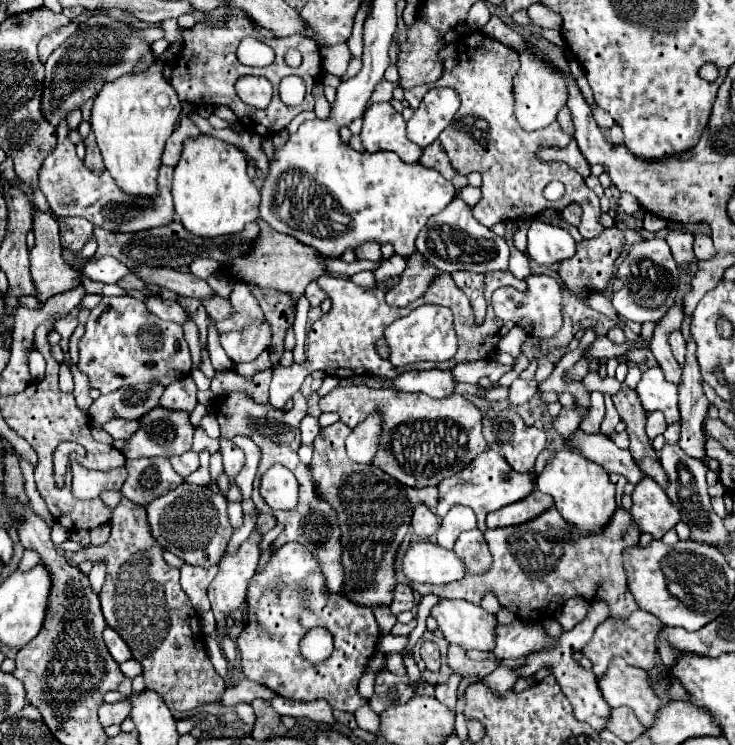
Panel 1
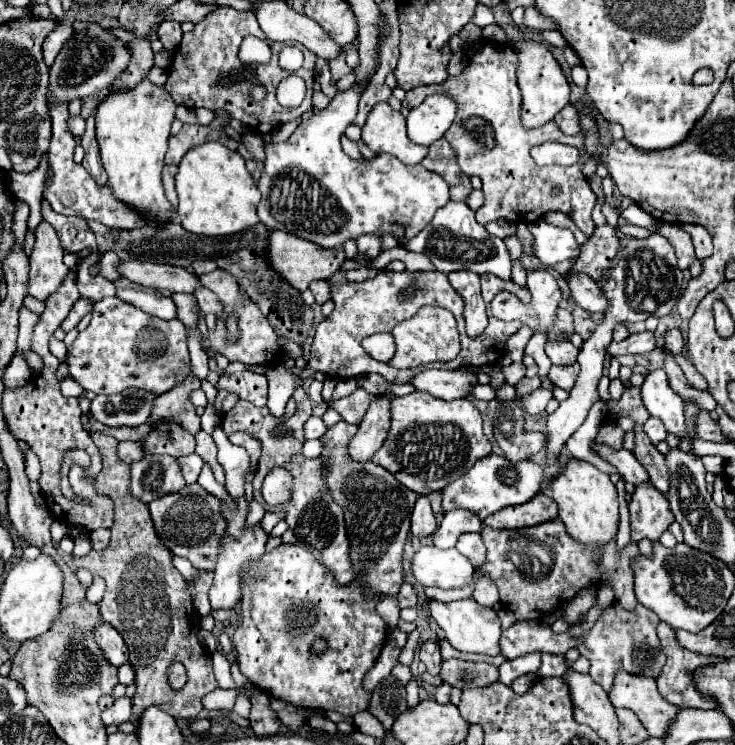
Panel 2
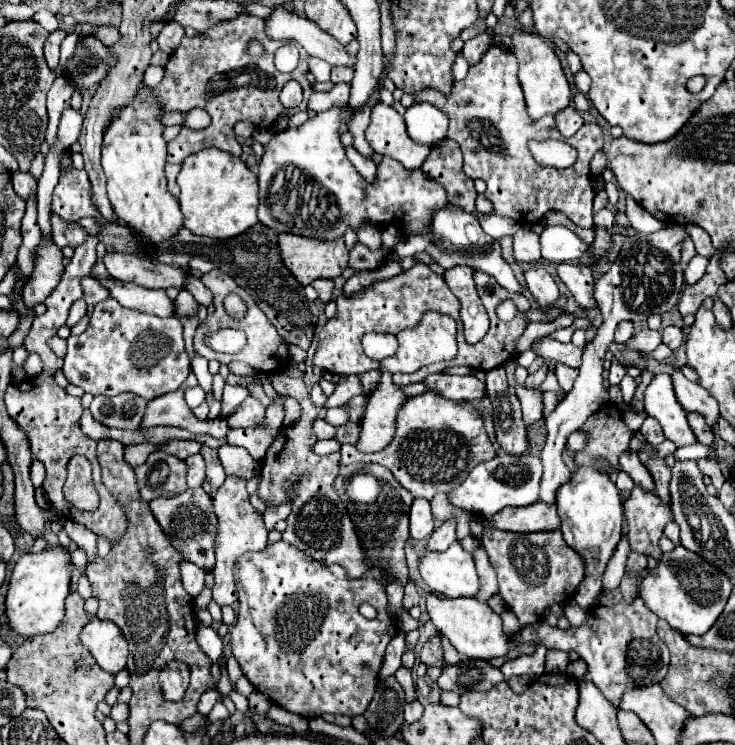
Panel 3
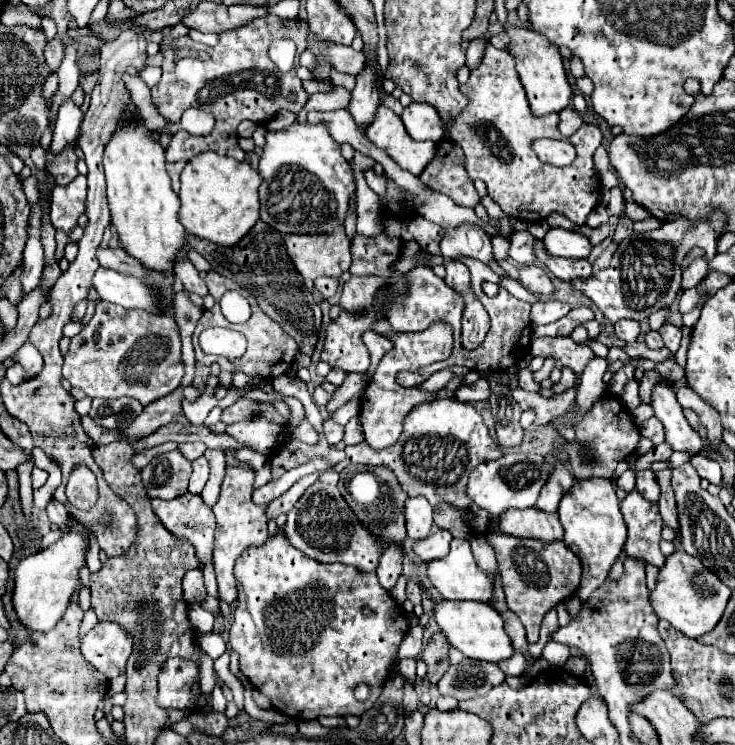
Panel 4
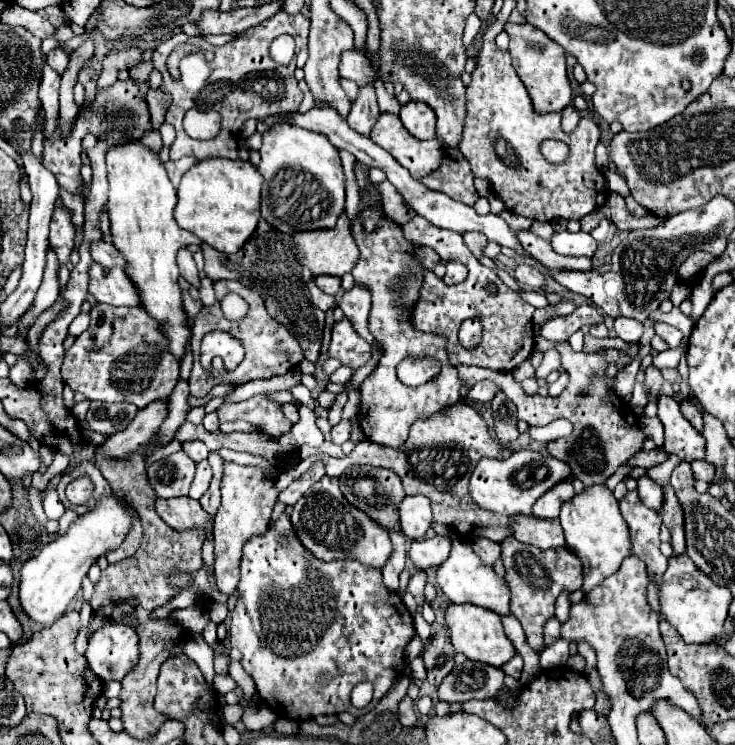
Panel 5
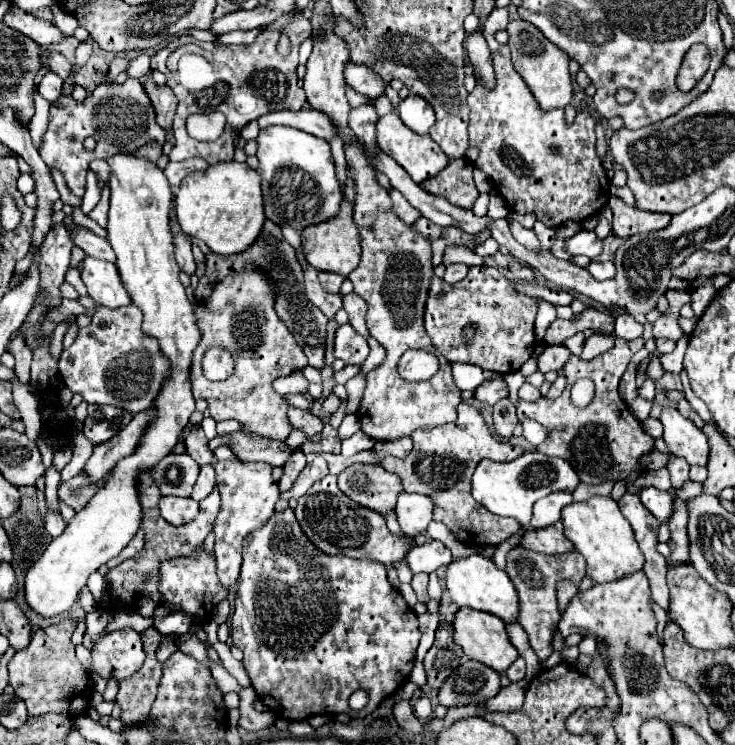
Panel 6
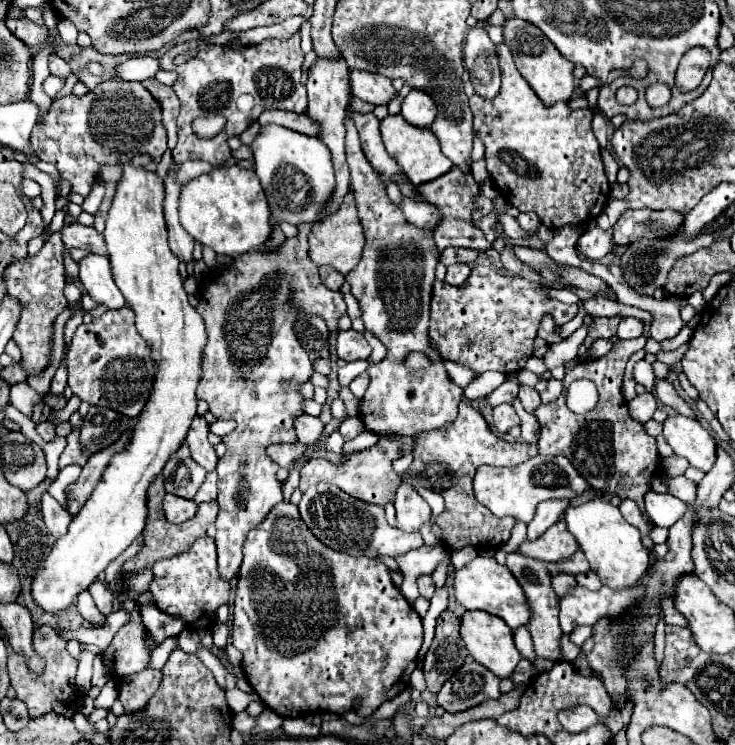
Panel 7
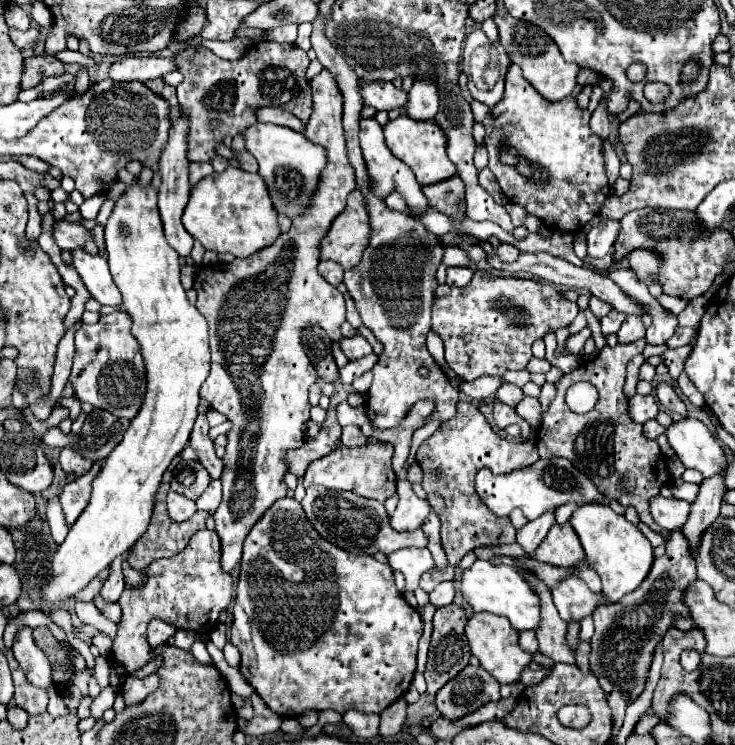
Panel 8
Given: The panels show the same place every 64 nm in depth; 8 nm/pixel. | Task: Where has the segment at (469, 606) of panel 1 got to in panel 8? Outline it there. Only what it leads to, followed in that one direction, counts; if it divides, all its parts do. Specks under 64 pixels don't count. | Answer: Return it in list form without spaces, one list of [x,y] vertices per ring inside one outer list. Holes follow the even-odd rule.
[[[478,612],[468,618],[466,638],[470,644],[470,652],[480,660],[480,666],[488,670],[500,684],[518,682],[520,672],[532,662],[532,654],[524,652],[518,646],[518,632],[510,626],[510,622],[502,616],[492,616],[488,612]]]

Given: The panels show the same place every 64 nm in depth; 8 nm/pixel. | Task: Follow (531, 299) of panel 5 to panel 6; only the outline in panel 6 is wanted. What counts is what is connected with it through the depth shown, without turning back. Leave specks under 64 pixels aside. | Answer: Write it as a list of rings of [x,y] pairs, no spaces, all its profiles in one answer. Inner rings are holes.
[[[538,298],[536,302],[538,302],[538,308],[540,308],[540,316],[536,318],[536,338],[542,340],[548,324],[556,320],[556,308],[550,302],[542,300],[542,298]]]

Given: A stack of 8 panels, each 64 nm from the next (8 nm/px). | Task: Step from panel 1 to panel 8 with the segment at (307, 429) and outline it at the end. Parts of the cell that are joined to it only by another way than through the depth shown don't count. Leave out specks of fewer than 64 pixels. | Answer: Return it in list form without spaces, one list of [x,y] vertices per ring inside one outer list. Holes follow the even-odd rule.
[[[350,424],[342,428],[342,444],[344,446],[364,446],[366,444],[366,436],[360,432],[358,426]]]

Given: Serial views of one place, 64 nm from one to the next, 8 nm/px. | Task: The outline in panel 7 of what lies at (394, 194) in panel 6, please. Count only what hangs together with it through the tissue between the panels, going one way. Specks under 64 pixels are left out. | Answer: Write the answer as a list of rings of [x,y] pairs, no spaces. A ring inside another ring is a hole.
[[[402,200],[398,206],[402,208],[402,214],[410,224],[416,224],[420,228],[436,228],[438,226],[436,214],[432,214],[434,210],[430,210],[426,204],[422,206],[412,200]]]

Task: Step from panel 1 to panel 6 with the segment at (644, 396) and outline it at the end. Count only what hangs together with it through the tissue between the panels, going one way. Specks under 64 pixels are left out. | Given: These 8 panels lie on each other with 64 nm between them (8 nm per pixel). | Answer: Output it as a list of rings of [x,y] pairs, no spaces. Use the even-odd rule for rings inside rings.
[[[662,408],[660,422],[664,424],[664,442],[670,454],[684,458],[688,464],[706,466],[708,440],[692,420],[684,418],[676,408]]]

